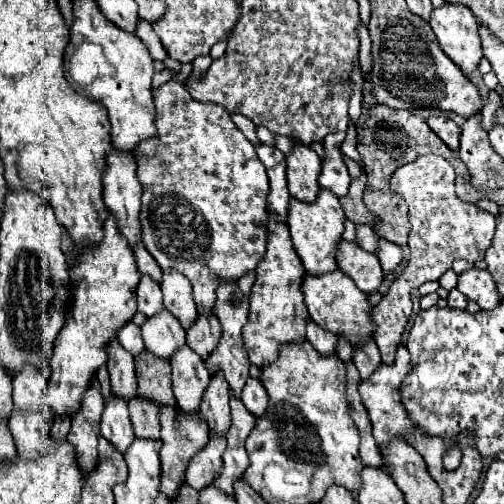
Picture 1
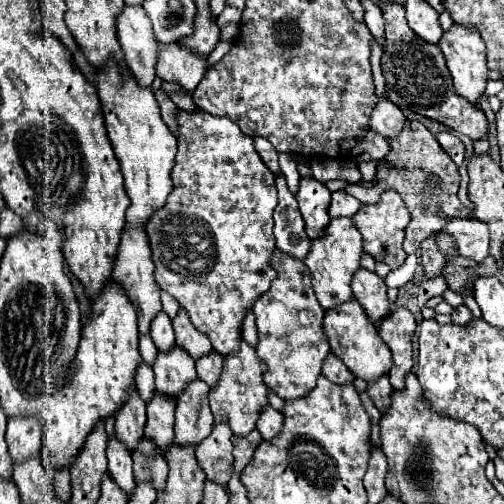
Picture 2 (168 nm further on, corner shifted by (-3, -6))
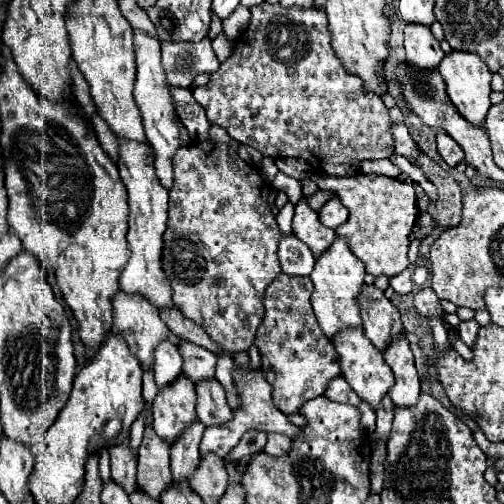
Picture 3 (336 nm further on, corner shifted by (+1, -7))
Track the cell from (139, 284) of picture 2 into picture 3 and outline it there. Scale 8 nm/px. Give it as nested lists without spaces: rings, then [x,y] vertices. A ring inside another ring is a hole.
[[[117,292],[117,296],[113,298],[113,306],[115,306],[115,322],[113,322],[113,334],[119,334],[123,336],[123,340],[127,342],[127,346],[131,348],[131,352],[135,354],[135,358],[139,360],[141,364],[141,370],[151,370],[153,366],[153,350],[157,348],[159,342],[163,340],[171,340],[175,346],[181,346],[183,340],[179,336],[175,336],[167,326],[165,322],[159,318],[159,314],[155,312],[155,308],[143,300],[141,296],[127,296],[121,292]]]

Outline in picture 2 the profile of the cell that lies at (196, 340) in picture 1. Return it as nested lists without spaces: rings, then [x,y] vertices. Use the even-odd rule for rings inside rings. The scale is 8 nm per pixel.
[[[211,351],[211,355],[203,355],[203,359],[197,359],[195,365],[197,365],[199,379],[203,379],[209,387],[213,387],[219,379],[219,373],[223,367],[223,357],[217,351]]]

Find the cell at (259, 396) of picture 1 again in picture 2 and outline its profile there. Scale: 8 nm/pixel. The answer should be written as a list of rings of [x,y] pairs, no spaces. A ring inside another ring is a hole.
[[[271,405],[263,407],[263,415],[259,415],[257,419],[257,429],[263,435],[263,439],[273,439],[279,433],[281,425],[283,425],[283,415],[275,411]]]

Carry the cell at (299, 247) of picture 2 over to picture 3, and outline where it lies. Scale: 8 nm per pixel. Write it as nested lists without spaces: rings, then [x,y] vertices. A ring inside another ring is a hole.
[[[295,234],[281,238],[279,242],[281,272],[287,276],[309,276],[315,266],[315,258]]]

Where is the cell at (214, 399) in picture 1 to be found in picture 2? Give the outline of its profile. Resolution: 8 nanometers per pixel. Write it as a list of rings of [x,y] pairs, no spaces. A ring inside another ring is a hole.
[[[227,421],[213,425],[213,431],[199,447],[195,447],[195,455],[203,471],[207,473],[207,479],[217,481],[221,485],[227,485],[233,473],[233,443],[231,443],[231,429],[227,427]]]

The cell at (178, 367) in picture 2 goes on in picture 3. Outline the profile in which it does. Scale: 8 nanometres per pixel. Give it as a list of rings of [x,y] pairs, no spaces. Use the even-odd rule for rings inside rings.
[[[185,376],[161,390],[153,402],[153,430],[157,436],[173,444],[197,420],[195,404],[195,386]]]

